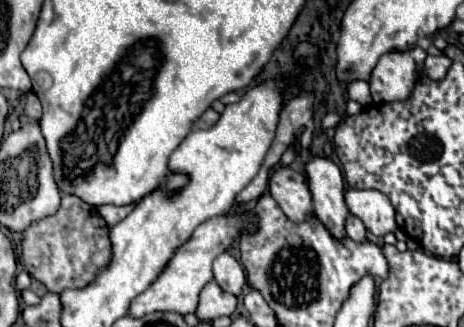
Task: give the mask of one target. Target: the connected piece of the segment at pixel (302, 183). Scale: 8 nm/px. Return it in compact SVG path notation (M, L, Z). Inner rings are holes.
M282 168L270 176L270 194L292 222L304 222L312 216L312 194L306 176Z

